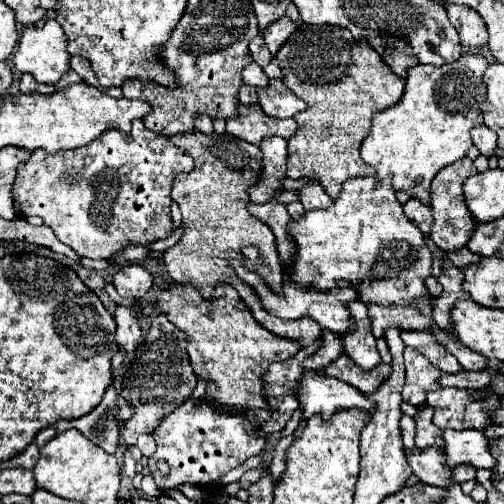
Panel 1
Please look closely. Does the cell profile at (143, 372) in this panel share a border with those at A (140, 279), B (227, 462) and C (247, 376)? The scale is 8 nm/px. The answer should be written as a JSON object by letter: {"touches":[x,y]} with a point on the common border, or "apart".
{"A":"apart","B":{"touches":[169,414]},"C":{"touches":[185,341]}}

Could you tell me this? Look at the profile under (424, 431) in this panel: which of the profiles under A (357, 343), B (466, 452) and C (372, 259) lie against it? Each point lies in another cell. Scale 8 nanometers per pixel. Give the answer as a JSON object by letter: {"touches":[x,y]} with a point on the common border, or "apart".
{"A":"apart","B":{"touches":[442,439]},"C":"apart"}

